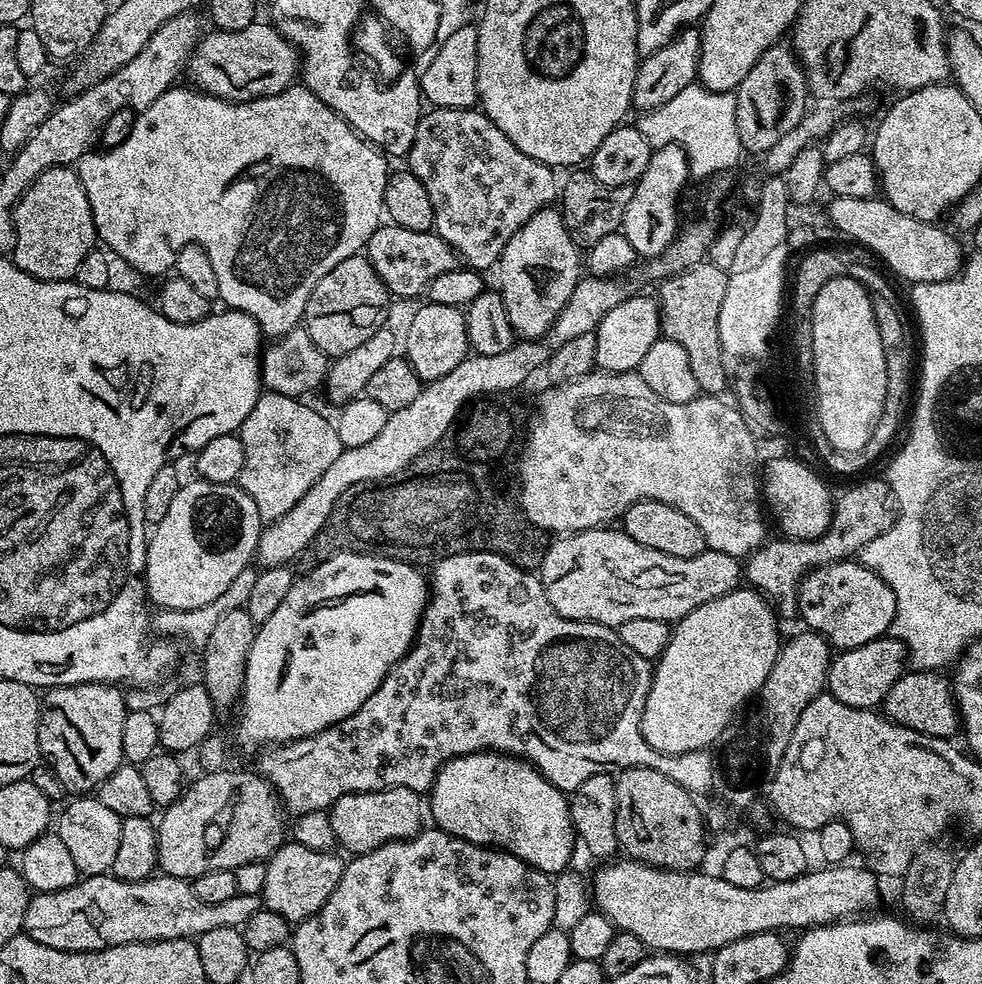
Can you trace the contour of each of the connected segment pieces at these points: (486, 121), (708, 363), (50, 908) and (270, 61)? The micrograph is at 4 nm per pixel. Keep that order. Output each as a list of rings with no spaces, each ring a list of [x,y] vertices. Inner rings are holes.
[[[429,107],[421,115],[414,130],[414,142],[406,157],[406,168],[416,175],[418,182],[426,186],[430,194],[430,206],[434,206],[432,227],[464,260],[469,269],[485,270],[497,263],[510,238],[540,208],[551,205],[558,196],[558,176],[547,164],[522,154],[494,122],[475,107],[433,108]]]
[[[701,262],[659,281],[660,330],[667,339],[678,342],[686,350],[701,393],[720,394],[728,384],[728,372],[724,369],[726,361],[718,338],[718,310],[722,310],[722,298],[726,298],[728,273],[723,267],[708,263]]]
[[[105,874],[77,879],[74,886],[66,886],[64,890],[35,893],[26,906],[23,931],[34,942],[42,942],[42,946],[50,946],[54,950],[97,952],[123,944],[199,938],[206,934],[206,930],[214,930],[218,926],[243,929],[244,924],[258,914],[261,906],[260,896],[241,892],[226,902],[202,902],[202,898],[192,892],[191,883],[177,876],[153,874],[146,880],[120,880],[117,876]]]
[[[254,22],[250,26],[242,26],[242,30],[211,30],[212,32],[205,31],[203,35],[196,41],[195,48],[192,49],[190,55],[186,60],[186,72],[188,68],[187,83],[191,87],[208,93],[209,96],[216,96],[220,100],[257,100],[260,96],[276,96],[283,88],[289,88],[291,84],[297,79],[298,76],[298,49],[295,44],[290,43],[276,28],[273,28],[271,23]]]

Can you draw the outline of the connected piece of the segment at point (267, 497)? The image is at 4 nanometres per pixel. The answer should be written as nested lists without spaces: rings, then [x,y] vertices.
[[[261,391],[240,427],[238,435],[244,451],[244,465],[238,483],[246,494],[250,494],[250,498],[254,498],[261,521],[271,522],[282,518],[282,514],[290,510],[290,506],[294,506],[294,502],[298,502],[298,498],[302,498],[302,494],[306,494],[306,490],[310,490],[318,478],[322,478],[330,462],[334,462],[334,458],[338,458],[338,454],[345,449],[336,433],[335,423],[304,402],[295,396]]]

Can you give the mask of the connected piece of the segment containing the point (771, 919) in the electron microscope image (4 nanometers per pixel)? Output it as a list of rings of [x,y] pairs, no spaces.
[[[616,858],[597,870],[596,877],[590,880],[590,895],[595,907],[610,918],[619,931],[638,934],[638,938],[642,938],[649,950],[660,954],[711,954],[750,934],[774,932],[784,927],[807,930],[818,924],[835,924],[872,910],[867,908],[872,908],[879,902],[881,881],[867,867],[855,868],[854,865],[855,863],[845,862],[820,866],[817,872],[809,870],[793,880],[768,882],[759,888],[743,888],[726,882],[723,875],[707,876],[704,870],[669,872],[667,868],[656,868],[641,860]]]

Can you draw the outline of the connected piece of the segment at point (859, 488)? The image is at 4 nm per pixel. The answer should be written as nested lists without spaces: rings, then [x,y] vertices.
[[[887,479],[864,480],[861,484],[846,489],[841,496],[835,497],[832,521],[821,536],[813,540],[769,539],[747,557],[742,568],[743,575],[747,583],[763,593],[769,601],[777,605],[780,603],[790,610],[795,609],[796,590],[807,572],[823,564],[855,557],[866,546],[866,542],[874,542],[874,538],[890,530],[896,520],[897,511],[896,497],[893,496],[892,485]]]

